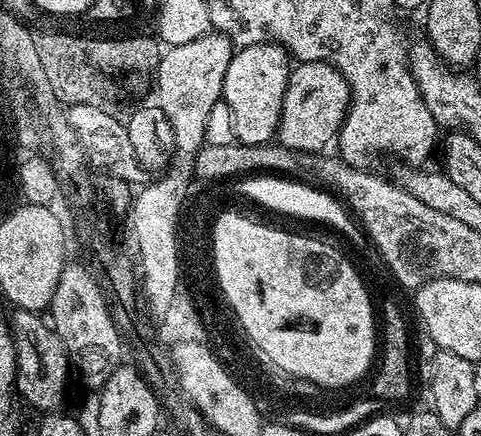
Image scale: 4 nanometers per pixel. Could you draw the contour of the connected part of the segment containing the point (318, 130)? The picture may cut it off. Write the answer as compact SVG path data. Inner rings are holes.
M325 61L296 62L285 89L283 108L279 118L277 141L291 151L319 153L322 147L336 142L343 121L351 110L351 90L333 65Z

